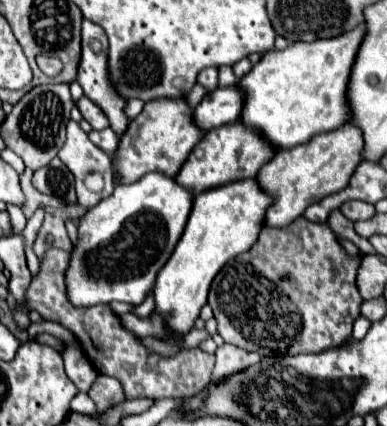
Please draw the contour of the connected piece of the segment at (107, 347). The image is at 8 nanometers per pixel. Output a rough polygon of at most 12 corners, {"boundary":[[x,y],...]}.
{"boundary":[[50,248],[28,306],[64,324],[126,398],[184,398],[214,354],[150,354],[108,306],[66,298],[68,252]]}

